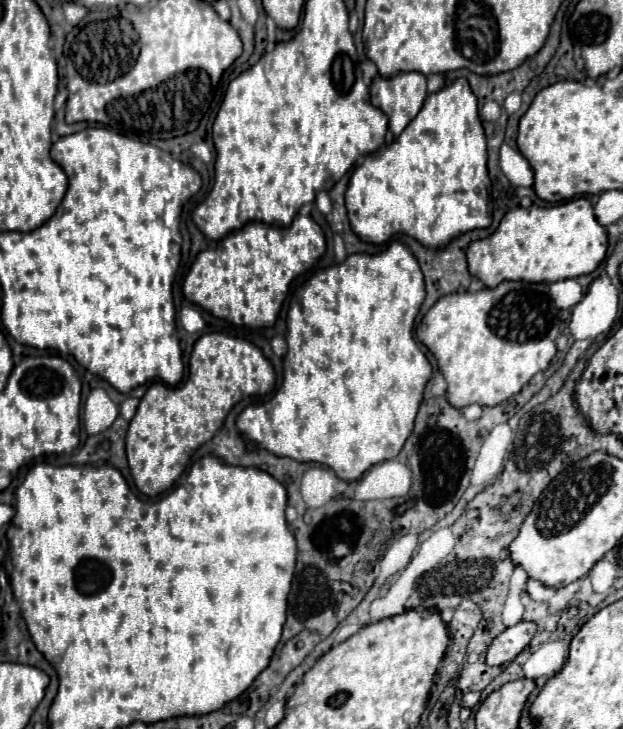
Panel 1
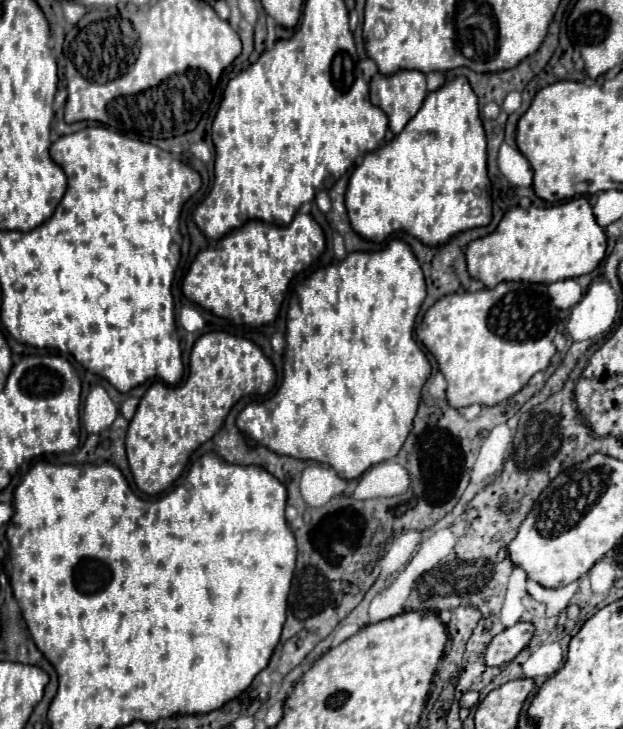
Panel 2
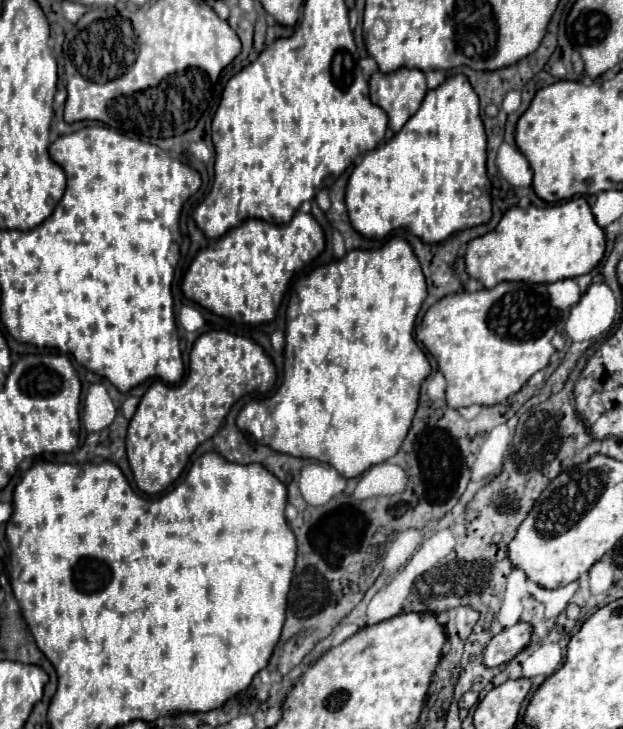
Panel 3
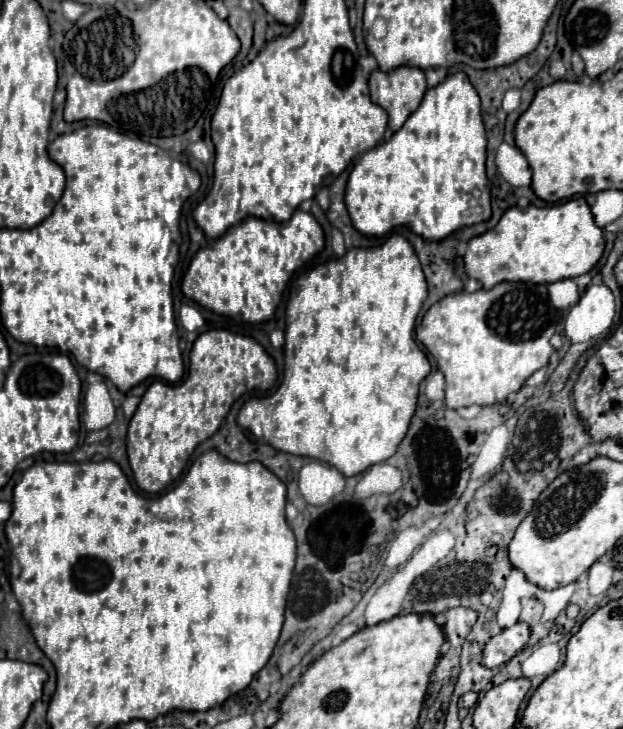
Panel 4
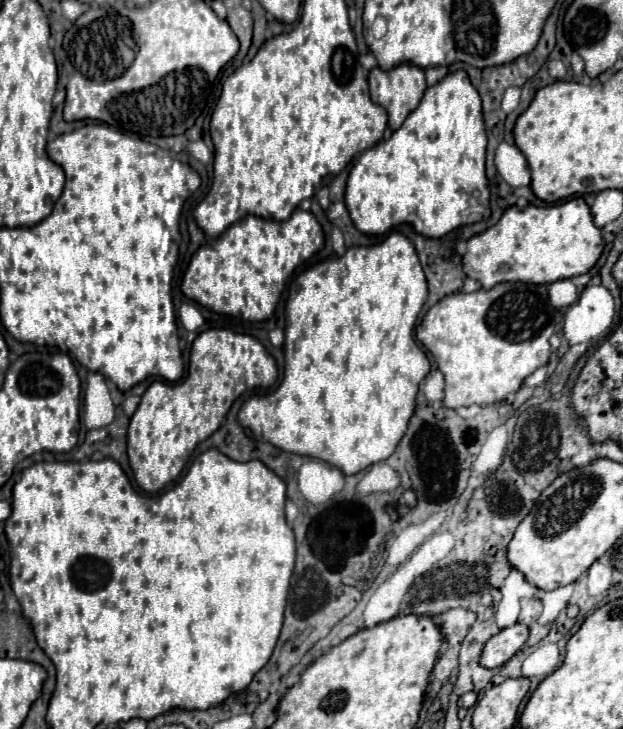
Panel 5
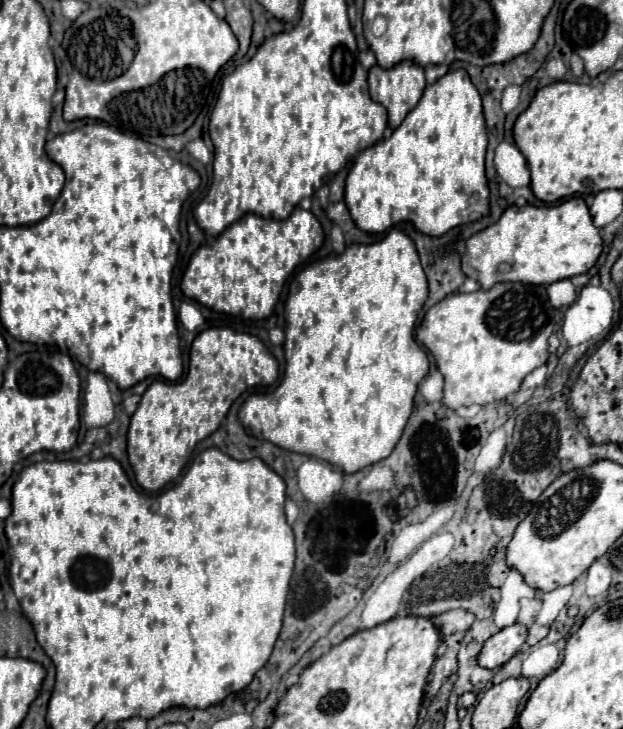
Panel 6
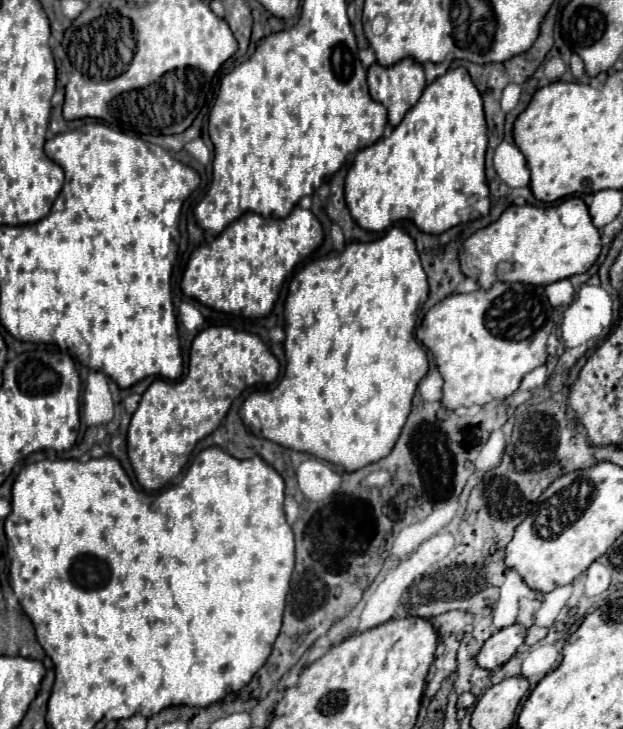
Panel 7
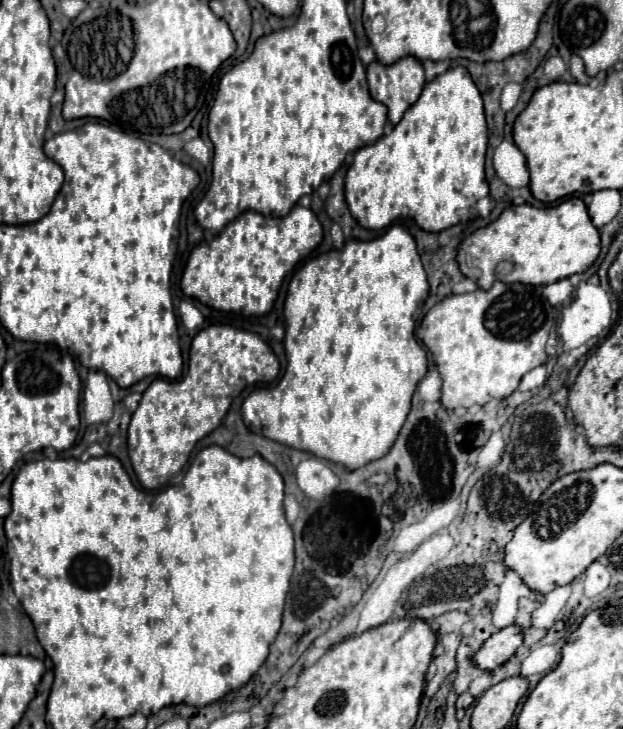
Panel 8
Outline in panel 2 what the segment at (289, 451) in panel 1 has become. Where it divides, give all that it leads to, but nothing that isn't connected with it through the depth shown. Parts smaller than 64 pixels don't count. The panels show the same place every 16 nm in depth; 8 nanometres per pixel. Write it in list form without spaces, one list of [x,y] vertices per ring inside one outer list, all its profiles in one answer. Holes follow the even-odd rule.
[[[392,238],[382,250],[376,252],[350,252],[346,254],[346,258],[342,262],[334,262],[330,266],[324,268],[316,268],[310,276],[306,276],[304,280],[294,284],[294,290],[290,294],[290,302],[288,302],[288,314],[286,314],[286,352],[284,352],[284,382],[278,388],[278,392],[266,400],[254,400],[250,402],[236,418],[236,426],[254,442],[278,452],[278,454],[286,454],[298,460],[316,460],[322,464],[332,466],[342,478],[352,480],[358,478],[362,472],[366,472],[370,466],[390,460],[398,454],[398,450],[402,448],[406,436],[412,430],[412,420],[416,416],[418,410],[418,402],[420,402],[420,392],[422,392],[422,384],[426,382],[426,378],[430,376],[430,362],[426,358],[426,354],[418,348],[418,344],[412,338],[412,330],[414,330],[414,320],[420,312],[420,306],[426,298],[426,284],[424,284],[424,274],[420,270],[420,264],[416,260],[416,256],[412,254],[410,246],[400,240],[400,238]]]

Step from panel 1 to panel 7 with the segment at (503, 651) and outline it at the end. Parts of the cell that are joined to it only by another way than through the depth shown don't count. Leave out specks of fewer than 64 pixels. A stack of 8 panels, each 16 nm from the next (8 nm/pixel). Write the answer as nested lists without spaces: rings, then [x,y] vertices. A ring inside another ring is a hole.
[[[512,624],[492,634],[484,642],[480,652],[474,656],[474,660],[480,668],[494,670],[496,666],[502,666],[504,662],[508,662],[522,644],[524,644],[524,628],[518,624]]]

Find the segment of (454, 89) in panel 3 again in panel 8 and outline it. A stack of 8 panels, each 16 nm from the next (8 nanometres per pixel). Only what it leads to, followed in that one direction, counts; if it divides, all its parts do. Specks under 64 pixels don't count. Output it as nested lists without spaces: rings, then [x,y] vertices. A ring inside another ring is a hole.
[[[464,66],[448,68],[434,80],[426,82],[418,100],[404,112],[402,120],[388,136],[374,144],[362,146],[354,152],[352,164],[346,172],[346,202],[352,216],[372,230],[388,228],[398,218],[414,218],[426,232],[440,232],[458,222],[478,216],[476,202],[488,196],[484,178],[484,156],[488,146],[488,128],[484,118],[482,96]]]

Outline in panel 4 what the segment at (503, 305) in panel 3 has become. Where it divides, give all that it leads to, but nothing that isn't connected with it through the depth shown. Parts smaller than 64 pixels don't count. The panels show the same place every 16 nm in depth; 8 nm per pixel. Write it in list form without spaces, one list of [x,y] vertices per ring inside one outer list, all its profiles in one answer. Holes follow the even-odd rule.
[[[500,282],[492,290],[478,290],[472,294],[456,292],[444,296],[436,302],[422,318],[416,328],[416,338],[426,346],[426,350],[434,356],[438,370],[446,378],[446,406],[486,406],[506,400],[510,394],[518,392],[526,378],[534,374],[538,368],[548,364],[550,354],[554,352],[550,346],[550,338],[558,330],[558,310],[548,300],[548,290],[544,284],[524,284],[524,282]]]

